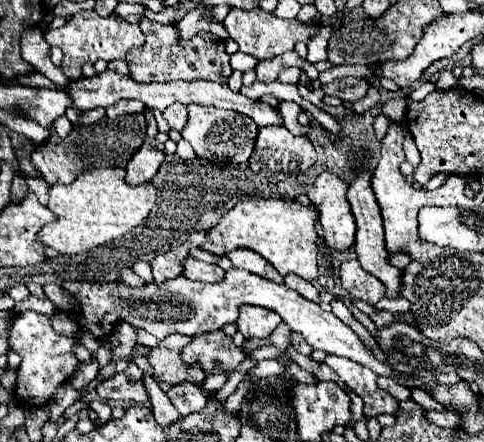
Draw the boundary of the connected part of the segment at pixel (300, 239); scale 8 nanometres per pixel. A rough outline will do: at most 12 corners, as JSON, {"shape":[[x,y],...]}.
{"shape":[[245,199],[201,245],[251,249],[283,277],[315,281],[317,211]]}

